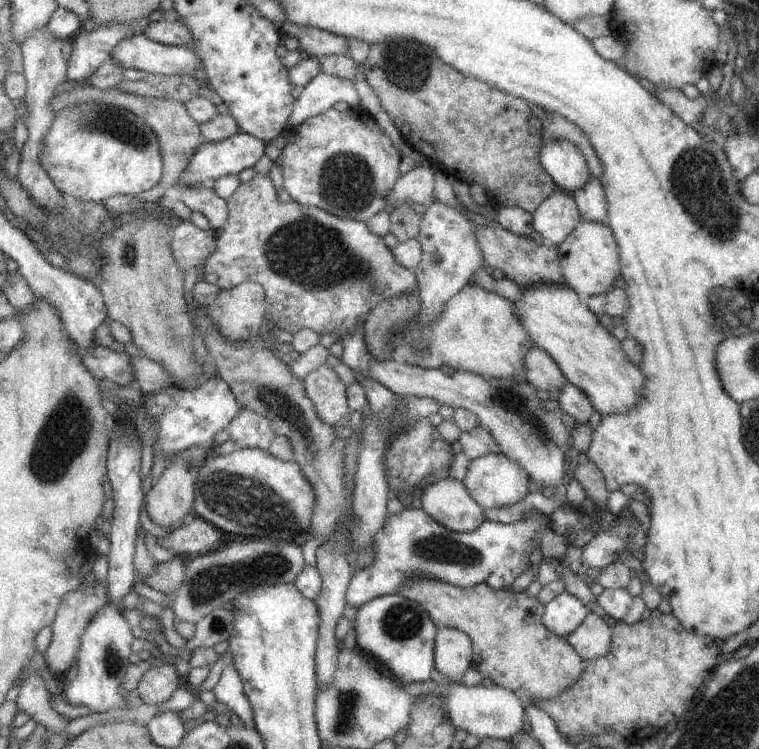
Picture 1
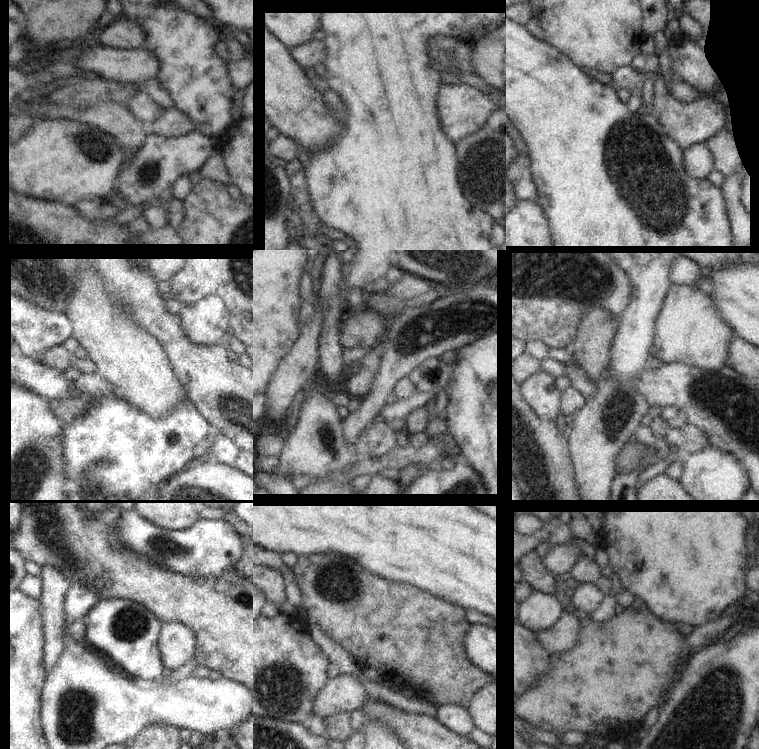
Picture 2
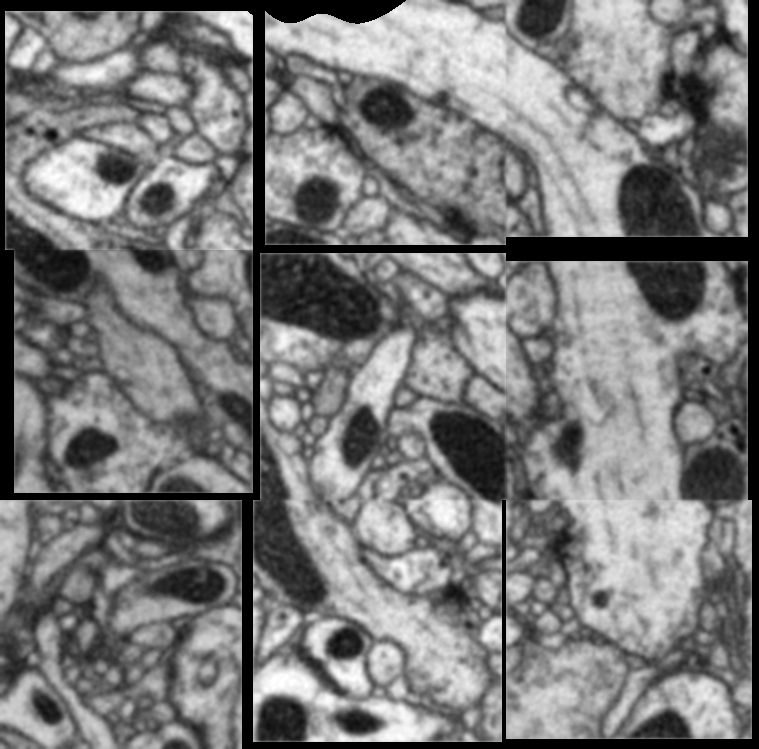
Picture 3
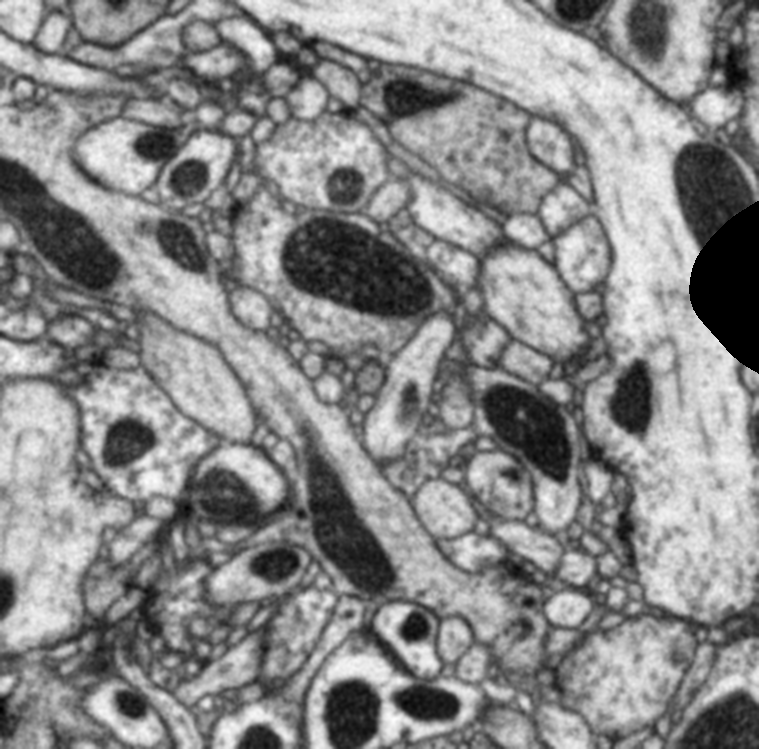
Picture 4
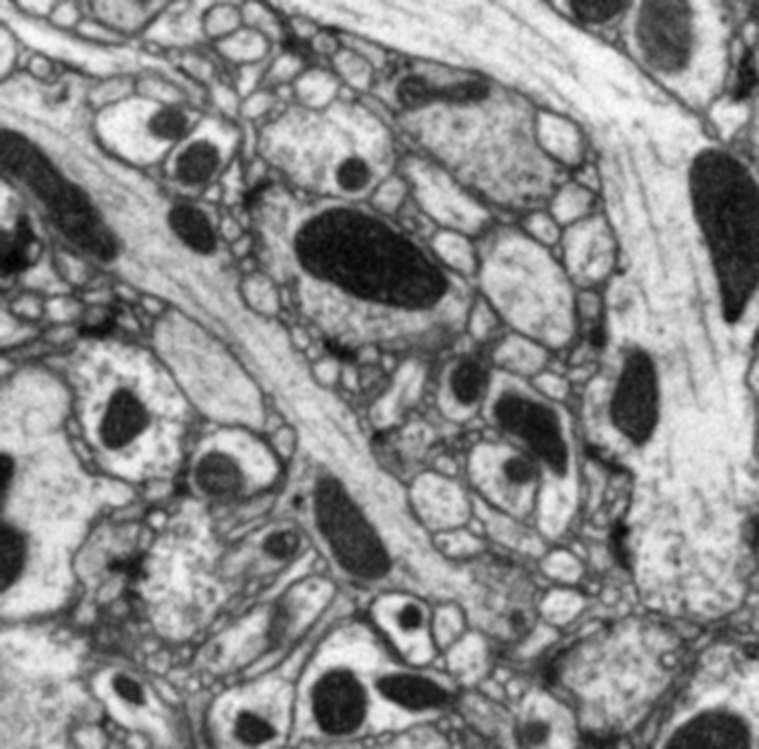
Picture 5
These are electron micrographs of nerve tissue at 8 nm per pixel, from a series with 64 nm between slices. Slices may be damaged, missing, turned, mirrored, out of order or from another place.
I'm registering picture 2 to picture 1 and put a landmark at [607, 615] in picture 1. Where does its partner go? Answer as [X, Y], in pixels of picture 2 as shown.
[581, 613]

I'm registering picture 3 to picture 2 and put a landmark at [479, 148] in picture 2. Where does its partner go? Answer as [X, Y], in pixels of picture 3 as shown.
[703, 460]

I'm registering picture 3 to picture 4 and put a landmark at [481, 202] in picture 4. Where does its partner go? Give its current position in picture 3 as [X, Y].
[450, 225]

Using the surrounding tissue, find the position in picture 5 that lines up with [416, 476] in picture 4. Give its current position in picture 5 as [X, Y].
[415, 467]

